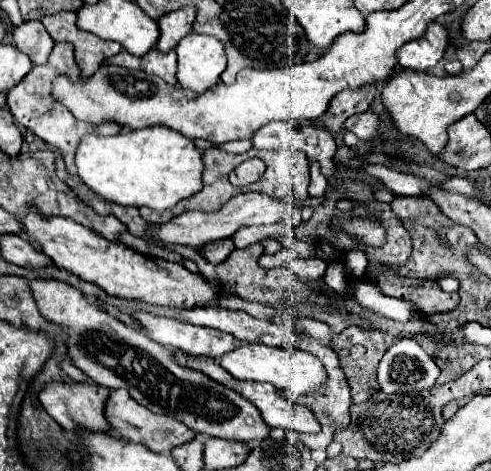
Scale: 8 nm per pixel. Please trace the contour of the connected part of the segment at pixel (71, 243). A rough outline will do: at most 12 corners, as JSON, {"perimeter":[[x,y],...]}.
{"perimeter":[[62,216],[20,218],[56,268],[110,296],[172,308],[220,294]]}

